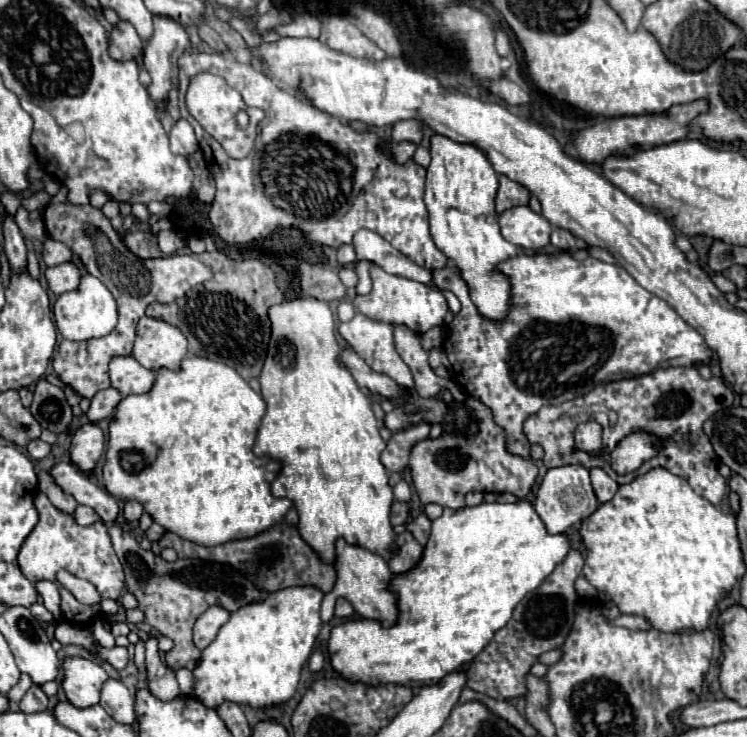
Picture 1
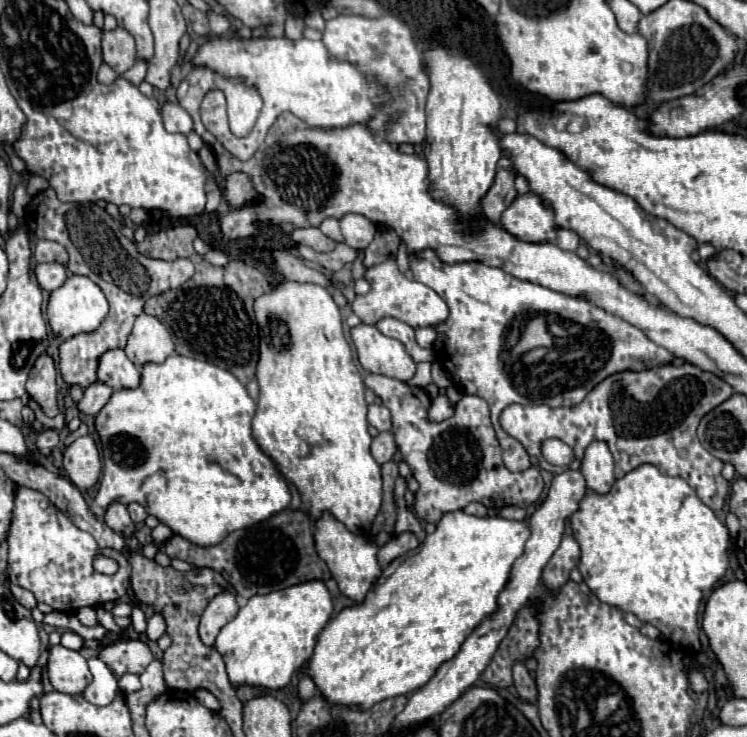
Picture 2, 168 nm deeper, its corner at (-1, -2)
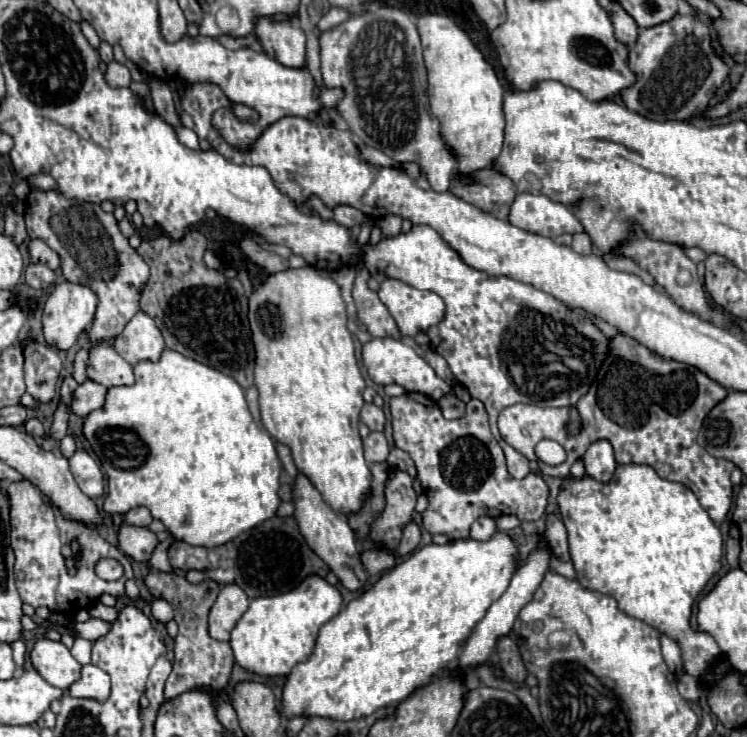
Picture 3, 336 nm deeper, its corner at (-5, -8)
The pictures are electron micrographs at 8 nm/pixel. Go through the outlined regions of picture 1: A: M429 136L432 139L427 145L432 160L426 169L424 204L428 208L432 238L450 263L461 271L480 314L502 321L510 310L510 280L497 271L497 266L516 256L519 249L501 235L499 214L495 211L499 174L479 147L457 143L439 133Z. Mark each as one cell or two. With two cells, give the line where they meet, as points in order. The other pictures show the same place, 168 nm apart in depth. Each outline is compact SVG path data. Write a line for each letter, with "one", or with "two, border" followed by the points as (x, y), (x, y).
A: one

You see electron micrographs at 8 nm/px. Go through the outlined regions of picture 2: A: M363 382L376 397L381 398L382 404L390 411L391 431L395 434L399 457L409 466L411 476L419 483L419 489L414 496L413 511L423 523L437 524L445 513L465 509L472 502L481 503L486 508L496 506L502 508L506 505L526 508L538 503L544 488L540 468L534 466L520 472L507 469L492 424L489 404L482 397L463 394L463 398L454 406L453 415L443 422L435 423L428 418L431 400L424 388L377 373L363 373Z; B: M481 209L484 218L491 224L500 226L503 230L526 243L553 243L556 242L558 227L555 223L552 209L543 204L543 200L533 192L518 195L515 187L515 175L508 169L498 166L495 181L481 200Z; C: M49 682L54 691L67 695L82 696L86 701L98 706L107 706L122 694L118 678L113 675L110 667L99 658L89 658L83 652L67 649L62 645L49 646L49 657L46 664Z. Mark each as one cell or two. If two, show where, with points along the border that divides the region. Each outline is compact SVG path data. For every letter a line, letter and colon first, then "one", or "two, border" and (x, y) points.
A: one
B: two, border (518, 195), (502, 212), (499, 217), (499, 224)
C: two, border (88, 660), (87, 665), (92, 678), (82, 696)

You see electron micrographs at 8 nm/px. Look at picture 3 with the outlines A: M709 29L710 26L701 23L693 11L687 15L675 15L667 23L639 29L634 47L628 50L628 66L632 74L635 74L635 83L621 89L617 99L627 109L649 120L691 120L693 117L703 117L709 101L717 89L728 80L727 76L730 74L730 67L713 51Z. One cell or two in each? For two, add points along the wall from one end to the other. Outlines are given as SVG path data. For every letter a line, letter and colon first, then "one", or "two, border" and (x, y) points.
A: one

